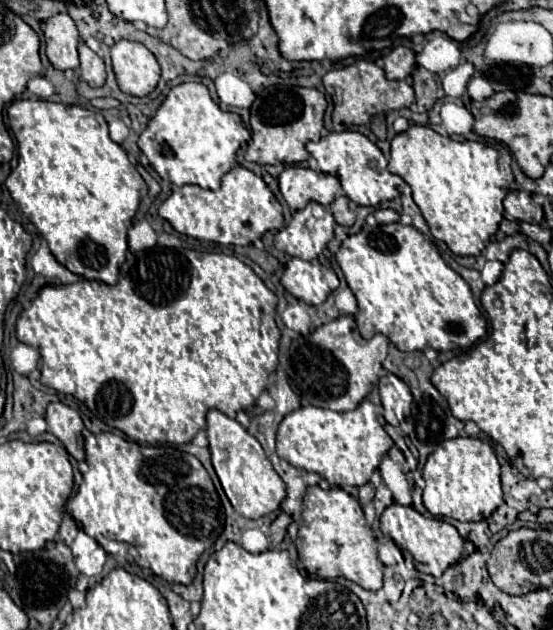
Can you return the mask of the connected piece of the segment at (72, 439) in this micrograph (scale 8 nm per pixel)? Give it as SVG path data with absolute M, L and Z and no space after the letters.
M53 400L47 406L45 420L49 424L49 432L63 442L63 446L67 448L67 452L75 460L83 460L85 458L85 450L79 444L79 434L83 430L81 416L73 408L61 404L59 400Z

